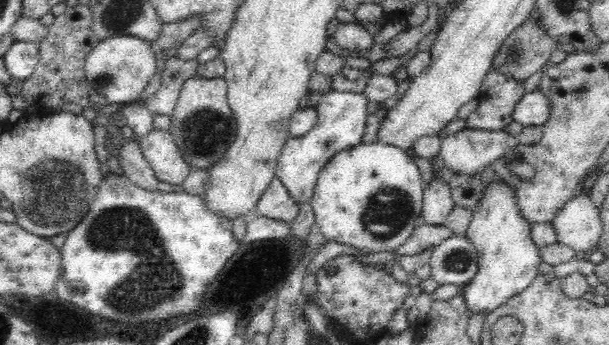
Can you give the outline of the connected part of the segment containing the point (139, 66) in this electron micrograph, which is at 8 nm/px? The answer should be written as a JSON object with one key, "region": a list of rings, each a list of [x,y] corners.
{"region":[[[137,36],[107,37],[99,41],[99,45],[95,45],[87,55],[84,67],[85,80],[90,88],[102,93],[109,103],[134,103],[140,99],[139,95],[157,71],[155,54],[150,42]]]}

